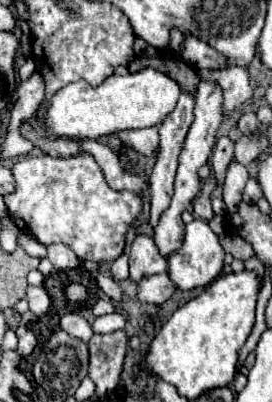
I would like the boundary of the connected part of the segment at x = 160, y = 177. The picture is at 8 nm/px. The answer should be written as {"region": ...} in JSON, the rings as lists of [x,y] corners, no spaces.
{"region":[[[181,93],[175,109],[159,125],[159,151],[157,151],[157,161],[153,165],[153,171],[149,175],[149,191],[151,191],[149,225],[153,225],[153,227],[157,225],[161,213],[169,207],[169,197],[173,195],[173,179],[175,179],[175,171],[177,171],[179,153],[181,153],[185,135],[187,135],[187,131],[191,127],[191,121],[193,121],[193,101],[195,101],[195,97],[189,97],[189,93]]]}

